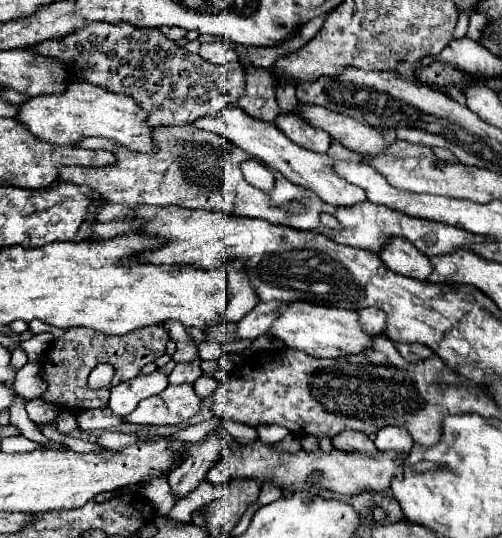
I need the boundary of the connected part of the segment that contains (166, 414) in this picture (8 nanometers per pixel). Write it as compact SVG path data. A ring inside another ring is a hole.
M191 384L167 386L161 394L139 402L139 406L125 416L125 422L179 426L191 416L199 414L201 402L203 400L195 394Z

